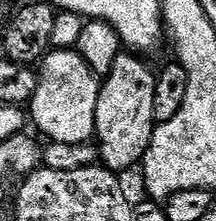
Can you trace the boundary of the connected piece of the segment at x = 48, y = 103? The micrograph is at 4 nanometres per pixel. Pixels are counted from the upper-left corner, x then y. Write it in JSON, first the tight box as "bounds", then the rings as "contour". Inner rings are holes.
{"bounds":[30,49,101,144],"contour":[[[52,49],[38,66],[36,90],[30,102],[31,124],[33,121],[48,136],[49,142],[89,144],[96,135],[96,112],[101,84],[101,78],[97,77],[90,63],[86,63],[86,59],[75,49]]]}

